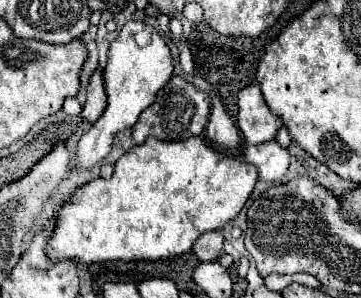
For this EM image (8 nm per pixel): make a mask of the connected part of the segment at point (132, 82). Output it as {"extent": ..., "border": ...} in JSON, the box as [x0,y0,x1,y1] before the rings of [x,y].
{"extent":[74,21,174,171],"border":[[[128,21],[120,31],[118,37],[112,41],[108,51],[108,63],[104,67],[104,91],[108,95],[108,105],[100,119],[80,137],[76,145],[74,167],[90,171],[98,167],[108,153],[112,151],[114,135],[122,129],[132,127],[140,113],[154,103],[158,89],[162,89],[174,71],[174,61],[170,57],[170,49],[160,33],[144,21]]]}

